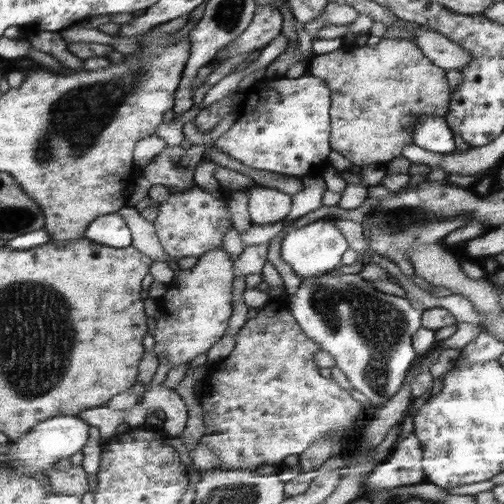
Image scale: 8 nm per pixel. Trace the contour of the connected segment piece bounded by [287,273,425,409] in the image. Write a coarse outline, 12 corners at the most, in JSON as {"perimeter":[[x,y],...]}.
{"perimeter":[[356,274],[288,298],[377,409],[402,390],[425,310]]}

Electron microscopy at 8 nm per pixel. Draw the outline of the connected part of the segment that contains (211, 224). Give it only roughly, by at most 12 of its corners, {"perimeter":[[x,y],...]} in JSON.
{"perimeter":[[195,184],[160,203],[169,257],[203,257],[233,226],[230,209]]}

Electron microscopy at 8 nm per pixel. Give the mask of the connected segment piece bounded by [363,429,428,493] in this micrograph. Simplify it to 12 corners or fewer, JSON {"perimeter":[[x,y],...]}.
{"perimeter":[[413,429],[363,479],[365,493],[428,482]]}

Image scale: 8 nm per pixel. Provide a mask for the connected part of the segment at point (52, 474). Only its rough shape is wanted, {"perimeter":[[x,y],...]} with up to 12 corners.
{"perimeter":[[81,465],[63,472],[51,467],[53,493],[82,497],[89,492]]}

